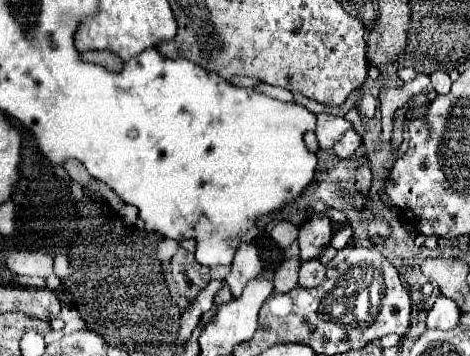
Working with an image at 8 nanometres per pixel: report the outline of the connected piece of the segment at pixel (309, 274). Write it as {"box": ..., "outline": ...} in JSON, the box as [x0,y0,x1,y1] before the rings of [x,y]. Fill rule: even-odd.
{"box":[300,261,326,287],"outline":[[[304,261],[300,269],[300,285],[302,287],[318,287],[326,277],[326,267],[320,261]]]}

